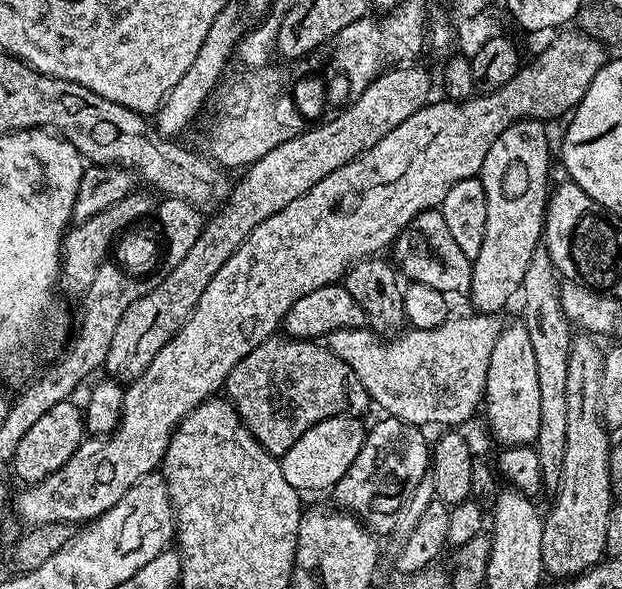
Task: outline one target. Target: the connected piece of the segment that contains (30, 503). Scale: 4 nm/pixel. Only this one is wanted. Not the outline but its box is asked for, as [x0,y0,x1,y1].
[16,30,606,526]

